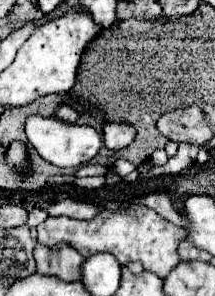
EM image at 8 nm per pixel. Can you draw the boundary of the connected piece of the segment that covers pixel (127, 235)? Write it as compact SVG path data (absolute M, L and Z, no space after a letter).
M131 203L121 211L101 209L89 221L77 221L77 219L69 219L69 217L47 217L47 221L43 221L37 227L37 237L43 245L55 245L55 243L65 241L85 257L93 255L97 251L109 251L117 257L117 261L121 265L127 265L129 261L139 261L143 265L143 269L165 279L171 273L171 269L179 263L177 247L185 239L183 229L169 223L155 211L147 211L147 209L139 209L139 207L143 207L143 205Z

